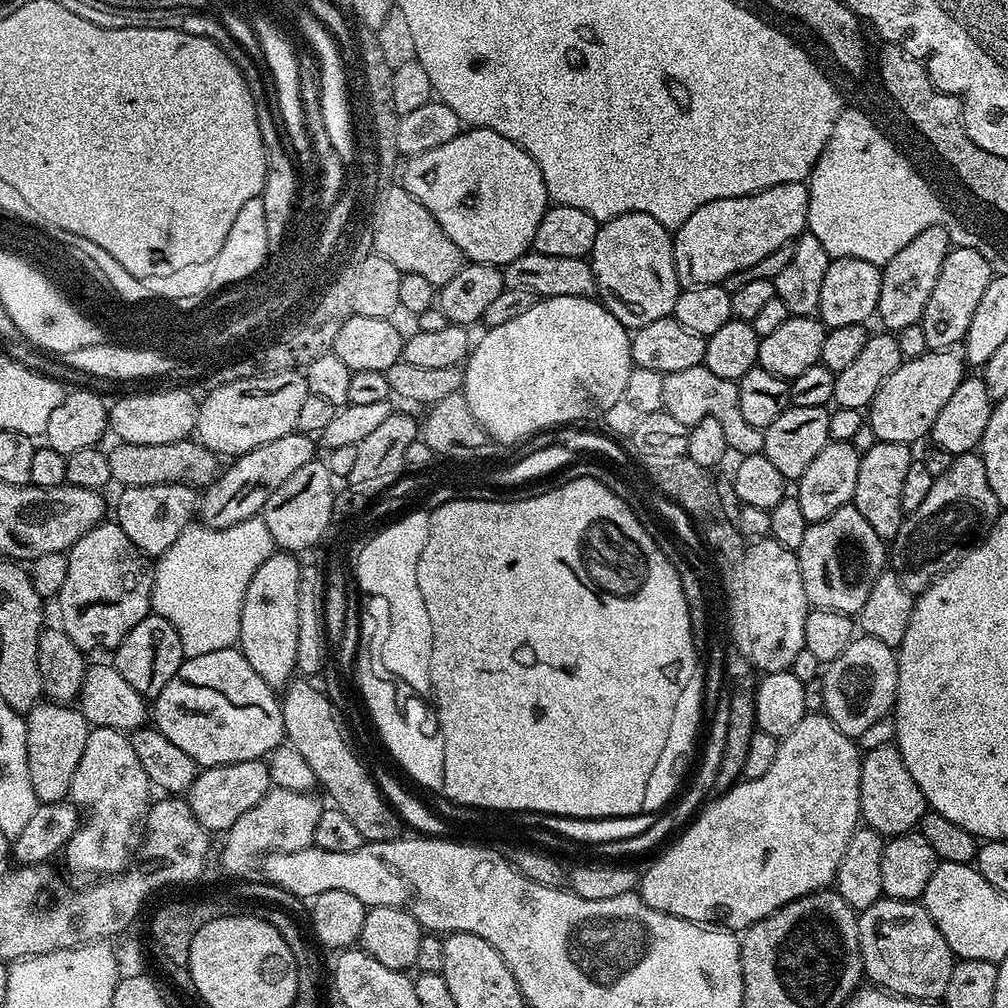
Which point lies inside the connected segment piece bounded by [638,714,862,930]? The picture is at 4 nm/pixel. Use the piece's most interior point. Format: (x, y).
(768, 841)

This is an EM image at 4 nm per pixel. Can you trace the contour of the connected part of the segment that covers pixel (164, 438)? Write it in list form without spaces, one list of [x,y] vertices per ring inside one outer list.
[[[168,388],[165,392],[136,392],[121,400],[111,401],[108,410],[108,426],[117,441],[126,444],[165,444],[189,439],[196,431],[197,397],[192,397],[184,388]]]

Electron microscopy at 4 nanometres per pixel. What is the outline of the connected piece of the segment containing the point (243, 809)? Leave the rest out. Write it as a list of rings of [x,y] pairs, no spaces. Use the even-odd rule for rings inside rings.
[[[263,759],[247,760],[197,771],[196,781],[188,788],[186,799],[200,825],[209,833],[224,834],[235,824],[241,823],[272,787],[267,763]]]

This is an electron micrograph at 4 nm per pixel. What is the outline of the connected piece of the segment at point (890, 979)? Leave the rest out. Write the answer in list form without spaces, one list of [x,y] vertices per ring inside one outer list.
[[[887,898],[874,902],[874,906],[859,913],[858,946],[864,963],[864,976],[872,979],[869,981],[875,987],[894,996],[943,1001],[954,957],[923,903]]]

